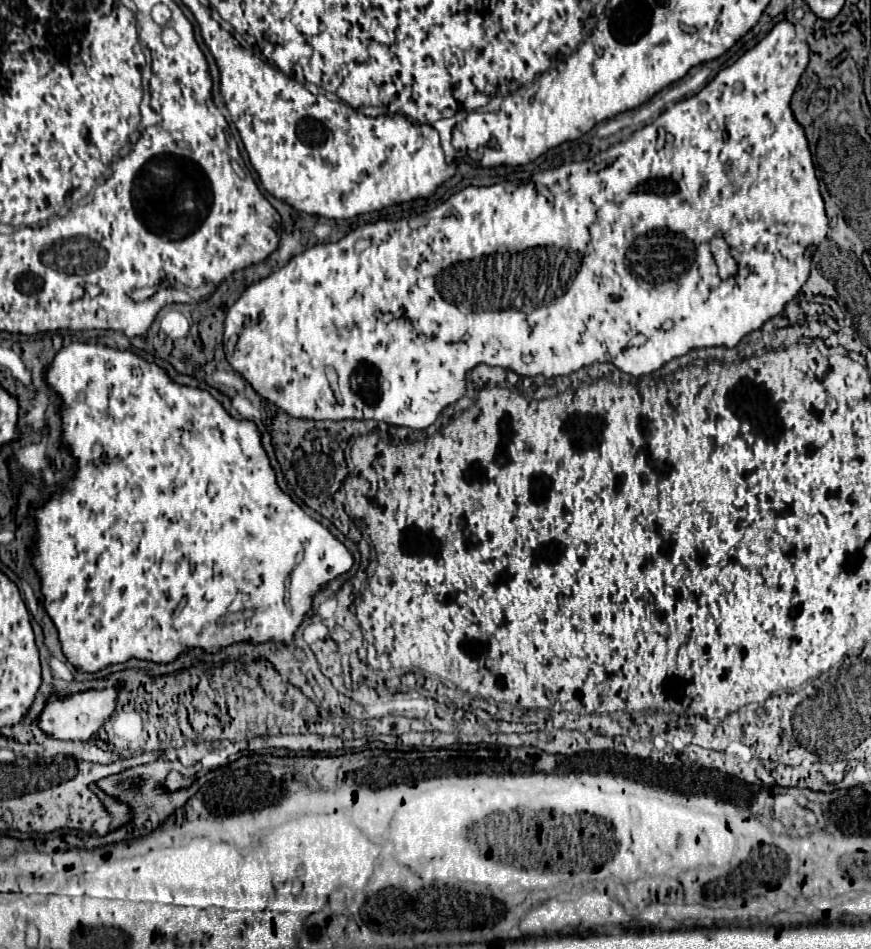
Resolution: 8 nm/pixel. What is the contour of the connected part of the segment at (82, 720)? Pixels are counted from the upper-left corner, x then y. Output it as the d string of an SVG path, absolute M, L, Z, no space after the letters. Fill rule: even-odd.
M107 688L107 690L101 690L101 692L87 690L87 692L79 692L75 696L69 696L65 700L59 700L57 696L53 696L47 702L45 710L41 712L39 726L41 726L41 730L51 734L53 738L59 738L59 740L83 740L85 742L111 716L111 712L115 708L115 700L117 700L117 690L115 688Z

